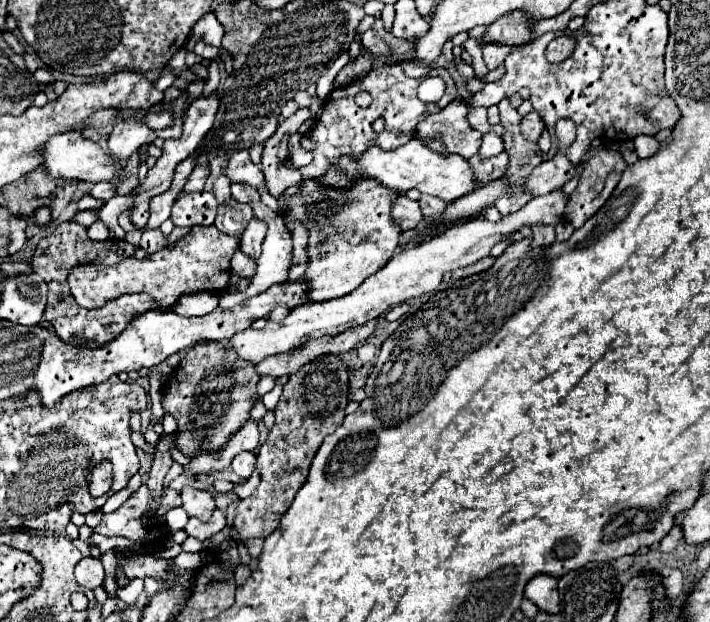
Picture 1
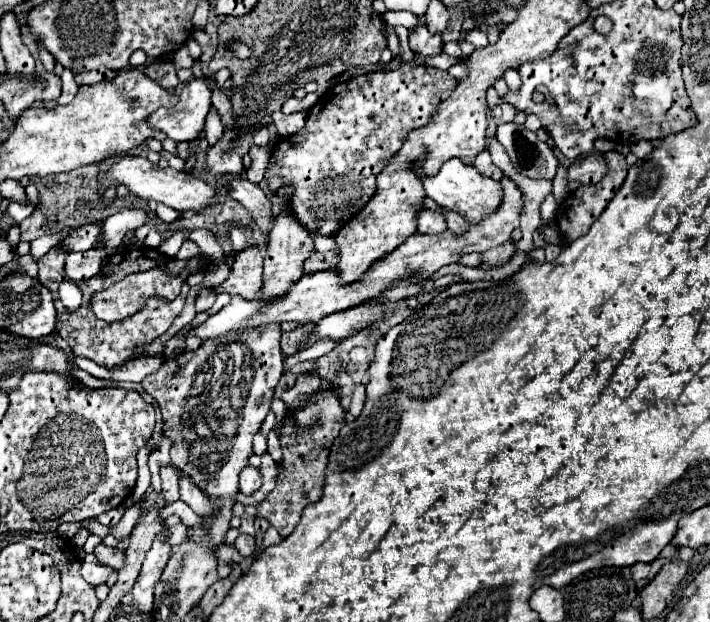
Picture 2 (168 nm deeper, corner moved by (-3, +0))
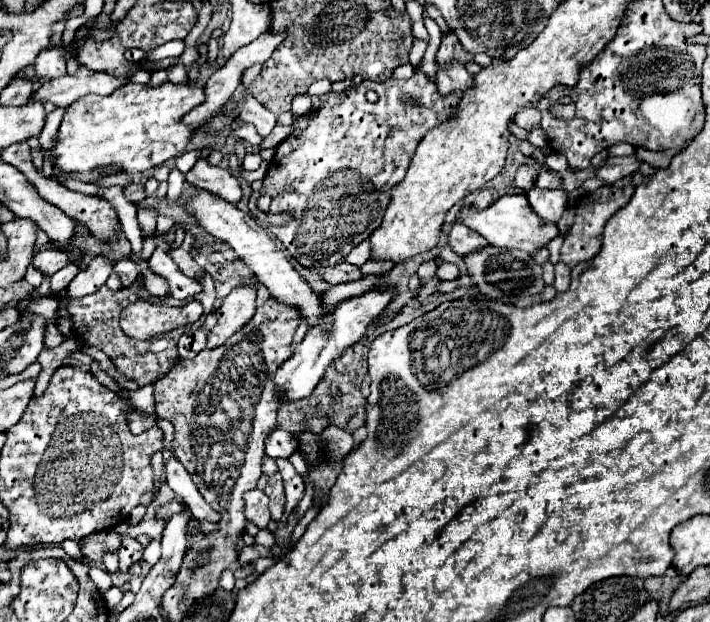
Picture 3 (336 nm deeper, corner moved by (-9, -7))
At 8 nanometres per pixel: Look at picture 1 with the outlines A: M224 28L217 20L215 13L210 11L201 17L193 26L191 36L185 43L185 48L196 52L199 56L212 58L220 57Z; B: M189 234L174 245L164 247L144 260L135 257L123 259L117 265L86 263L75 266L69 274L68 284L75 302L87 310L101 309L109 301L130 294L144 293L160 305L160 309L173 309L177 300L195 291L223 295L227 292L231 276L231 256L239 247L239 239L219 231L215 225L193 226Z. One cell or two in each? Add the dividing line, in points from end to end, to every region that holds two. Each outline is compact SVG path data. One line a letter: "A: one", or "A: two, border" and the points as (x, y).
A: two, border (219, 48), (206, 43), (200, 38), (194, 44), (194, 49)
B: one

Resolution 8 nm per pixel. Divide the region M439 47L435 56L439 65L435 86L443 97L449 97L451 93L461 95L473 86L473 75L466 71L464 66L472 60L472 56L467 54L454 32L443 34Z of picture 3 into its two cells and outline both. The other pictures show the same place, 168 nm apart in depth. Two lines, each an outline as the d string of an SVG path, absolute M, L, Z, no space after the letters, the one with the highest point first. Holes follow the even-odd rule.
M454 32L443 34L442 44L439 47L435 56L438 65L447 65L455 60L466 65L472 60L471 54L467 54Z
M458 60L447 65L439 65L437 70L435 86L443 97L449 97L451 93L461 95L473 86L473 75L466 71L466 67Z

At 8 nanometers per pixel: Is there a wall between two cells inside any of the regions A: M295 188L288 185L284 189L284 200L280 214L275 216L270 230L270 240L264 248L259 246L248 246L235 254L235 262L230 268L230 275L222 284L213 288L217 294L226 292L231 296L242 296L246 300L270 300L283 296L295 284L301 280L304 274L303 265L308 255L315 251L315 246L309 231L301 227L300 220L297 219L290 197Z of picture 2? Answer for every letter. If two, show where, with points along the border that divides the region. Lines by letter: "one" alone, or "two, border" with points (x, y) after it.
A: two, border (263, 248), (262, 273), (261, 298)

